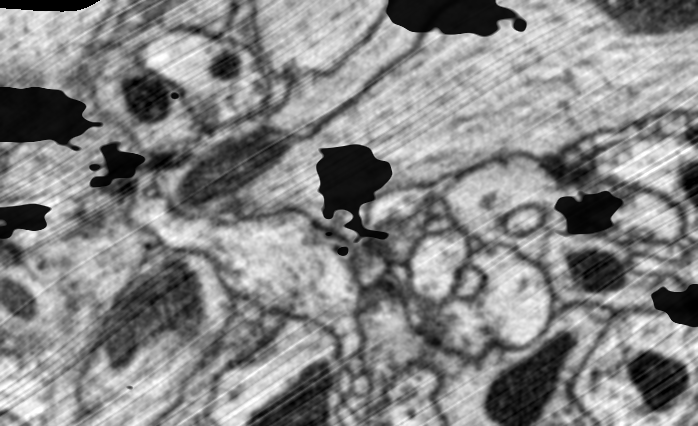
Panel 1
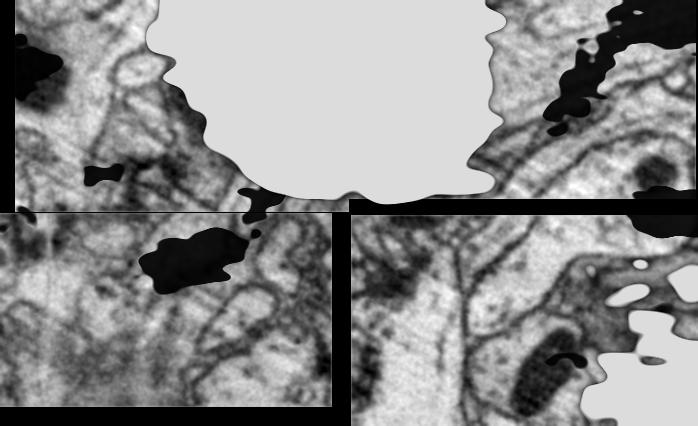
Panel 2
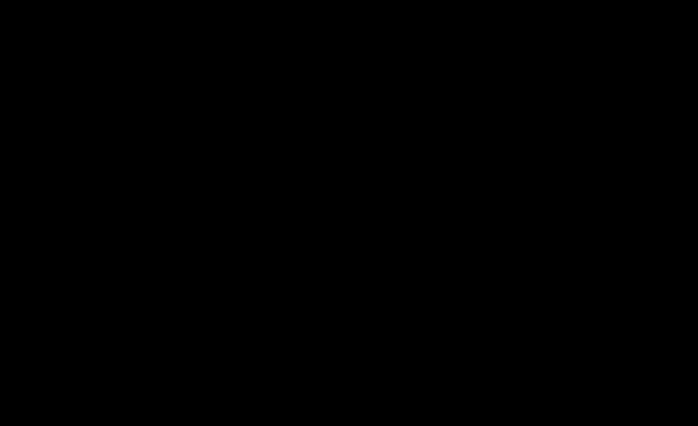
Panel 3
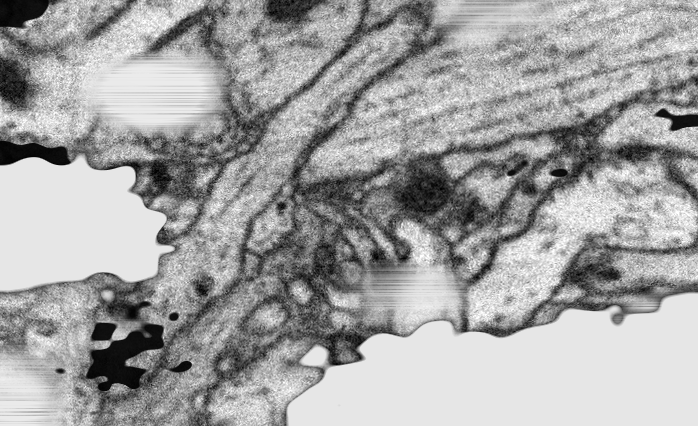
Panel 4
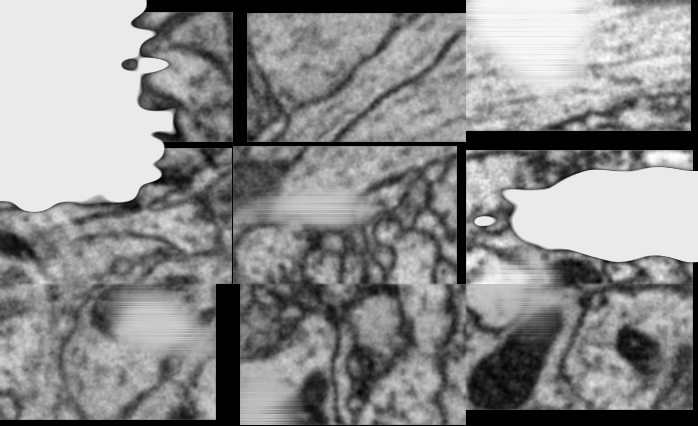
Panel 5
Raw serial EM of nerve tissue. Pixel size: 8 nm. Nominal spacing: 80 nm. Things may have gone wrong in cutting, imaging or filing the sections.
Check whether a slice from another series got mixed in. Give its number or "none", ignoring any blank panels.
none

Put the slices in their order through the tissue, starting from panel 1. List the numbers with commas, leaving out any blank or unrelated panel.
1, 5, 4, 2

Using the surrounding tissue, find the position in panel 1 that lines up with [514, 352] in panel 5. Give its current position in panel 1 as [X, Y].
[532, 368]

